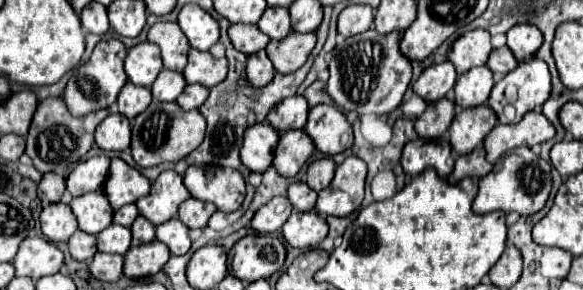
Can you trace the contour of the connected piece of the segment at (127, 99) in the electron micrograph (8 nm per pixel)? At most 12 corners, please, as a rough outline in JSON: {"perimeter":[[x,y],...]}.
{"perimeter":[[125,83],[117,109],[127,119],[145,111],[151,91]]}

